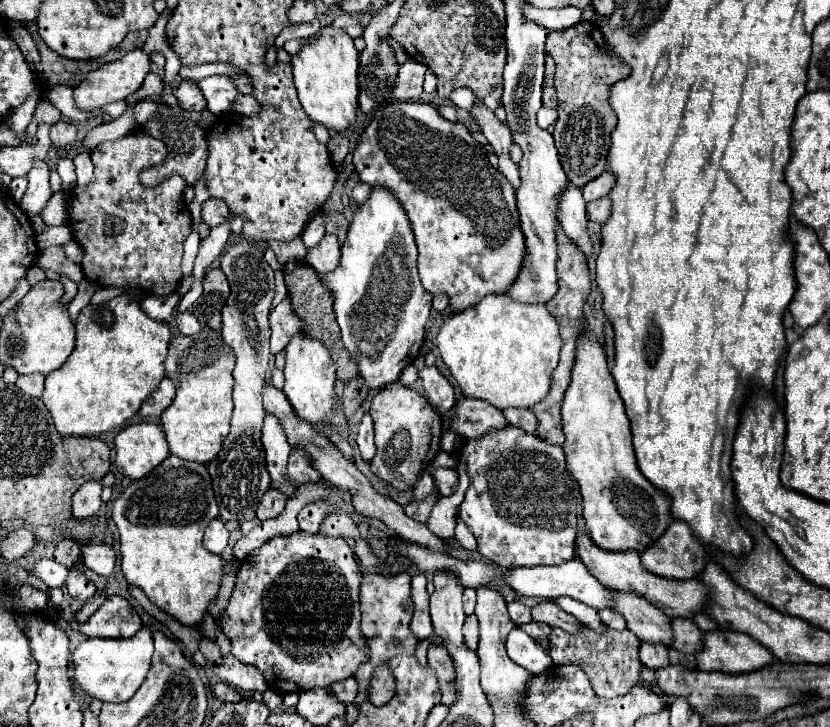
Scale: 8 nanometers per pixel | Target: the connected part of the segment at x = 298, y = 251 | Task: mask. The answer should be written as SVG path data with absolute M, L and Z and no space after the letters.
M297 238L297 240L293 240L293 242L271 240L268 243L268 247L275 250L277 260L279 260L279 264L281 264L281 266L285 266L289 260L299 260L299 262L303 262L303 260L305 260L305 256L307 256L305 246L301 244L301 240L299 240L299 238Z

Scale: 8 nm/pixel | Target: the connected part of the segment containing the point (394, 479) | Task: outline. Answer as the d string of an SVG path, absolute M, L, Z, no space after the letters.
M391 382L381 388L373 400L369 414L375 424L375 446L377 452L371 460L371 470L375 476L391 484L395 490L411 490L415 478L433 462L439 454L439 442L443 434L443 420L431 408L431 404L419 396L415 390L403 386L401 382Z

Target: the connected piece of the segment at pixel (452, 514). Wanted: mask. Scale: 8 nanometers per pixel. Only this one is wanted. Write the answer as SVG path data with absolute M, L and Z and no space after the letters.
M464 462L458 463L457 473L459 476L457 490L451 496L447 496L447 498L439 498L439 502L433 506L431 516L429 516L429 522L427 522L427 528L435 536L439 536L443 540L453 538L455 522L457 522L457 506L461 504L461 500L463 500L463 496L465 496L465 492L470 484L467 475L467 465Z

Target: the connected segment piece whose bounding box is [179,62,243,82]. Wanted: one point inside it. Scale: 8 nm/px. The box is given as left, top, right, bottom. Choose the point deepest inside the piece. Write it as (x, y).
(194, 73)

